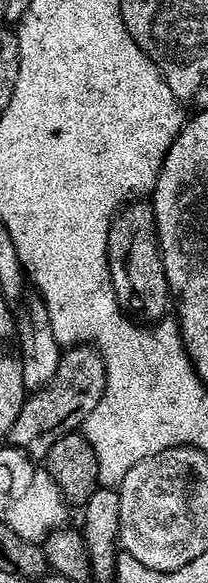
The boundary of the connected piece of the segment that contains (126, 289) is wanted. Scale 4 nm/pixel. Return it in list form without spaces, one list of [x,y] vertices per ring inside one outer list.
[[[132,201],[111,220],[107,234],[107,264],[113,293],[132,319],[158,321],[168,314],[167,274],[159,254],[159,234],[155,228],[155,211],[147,201]]]

